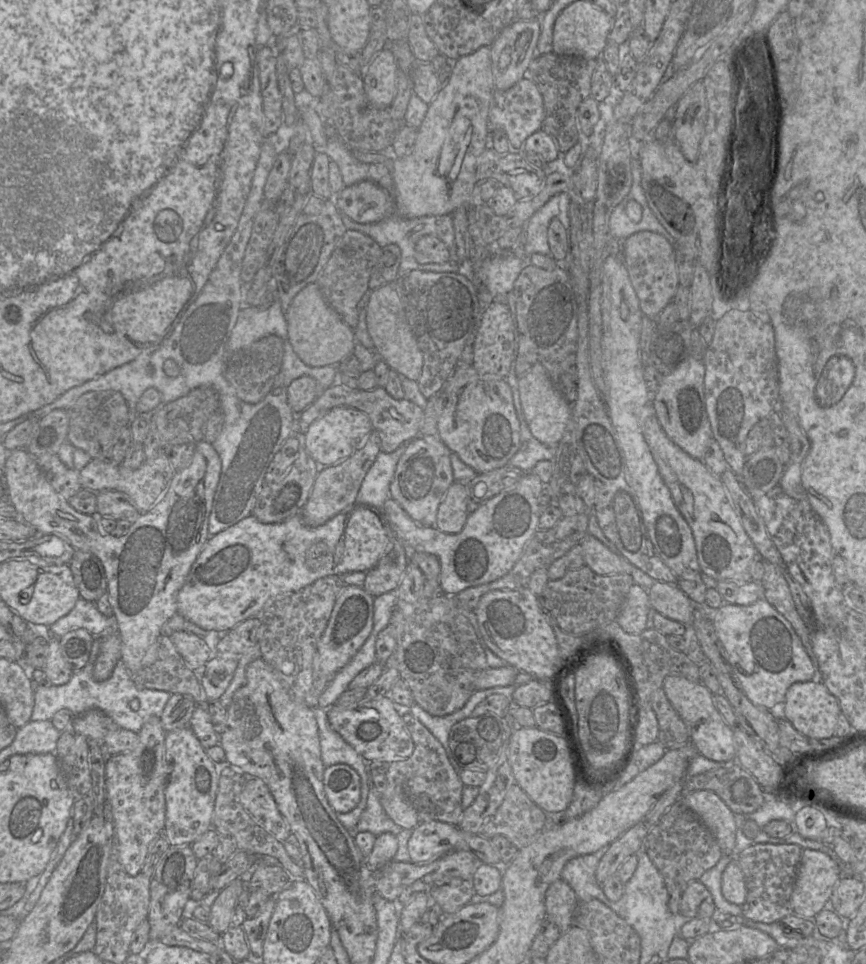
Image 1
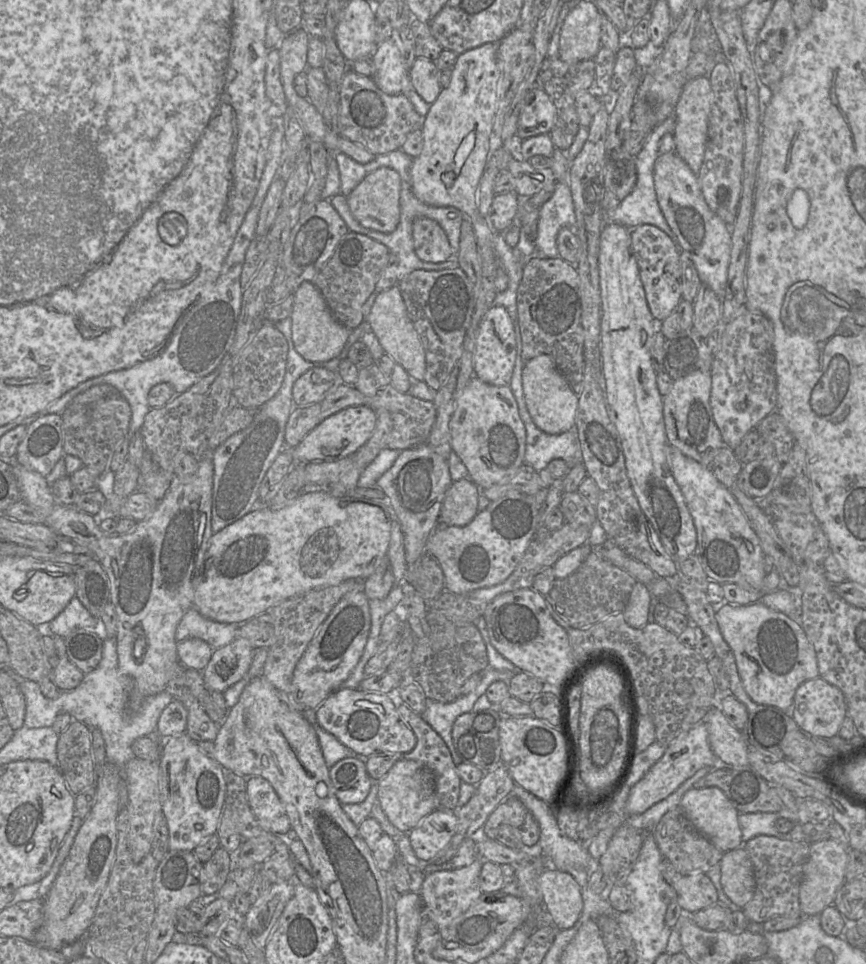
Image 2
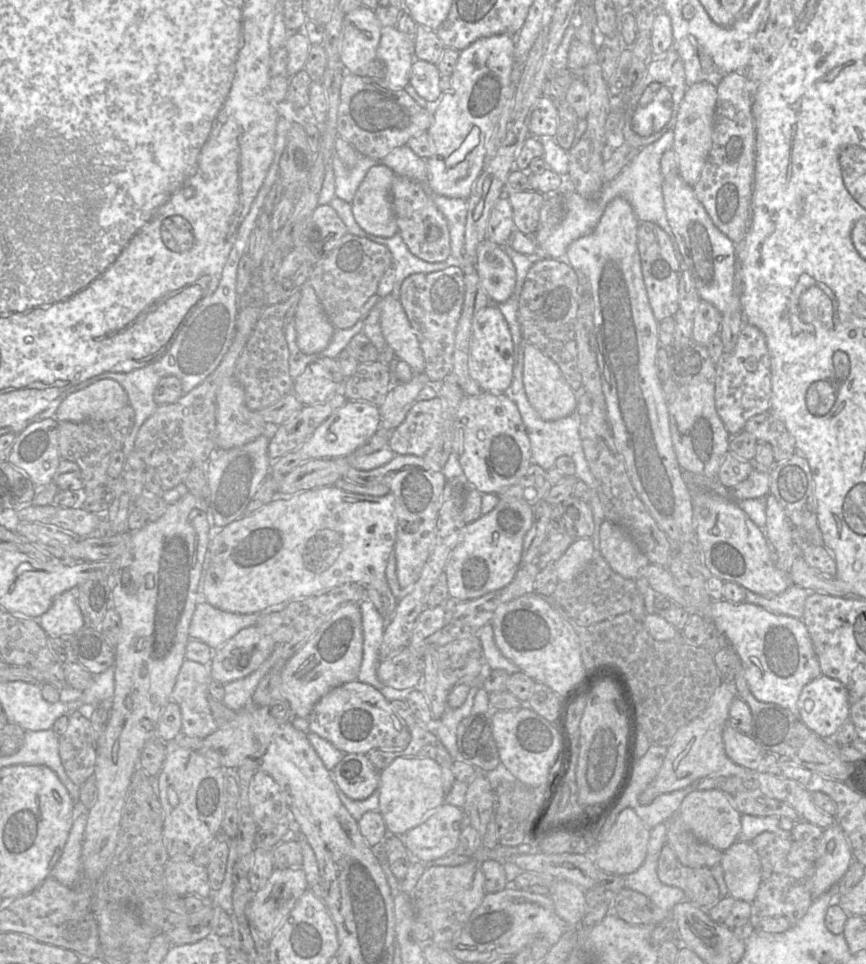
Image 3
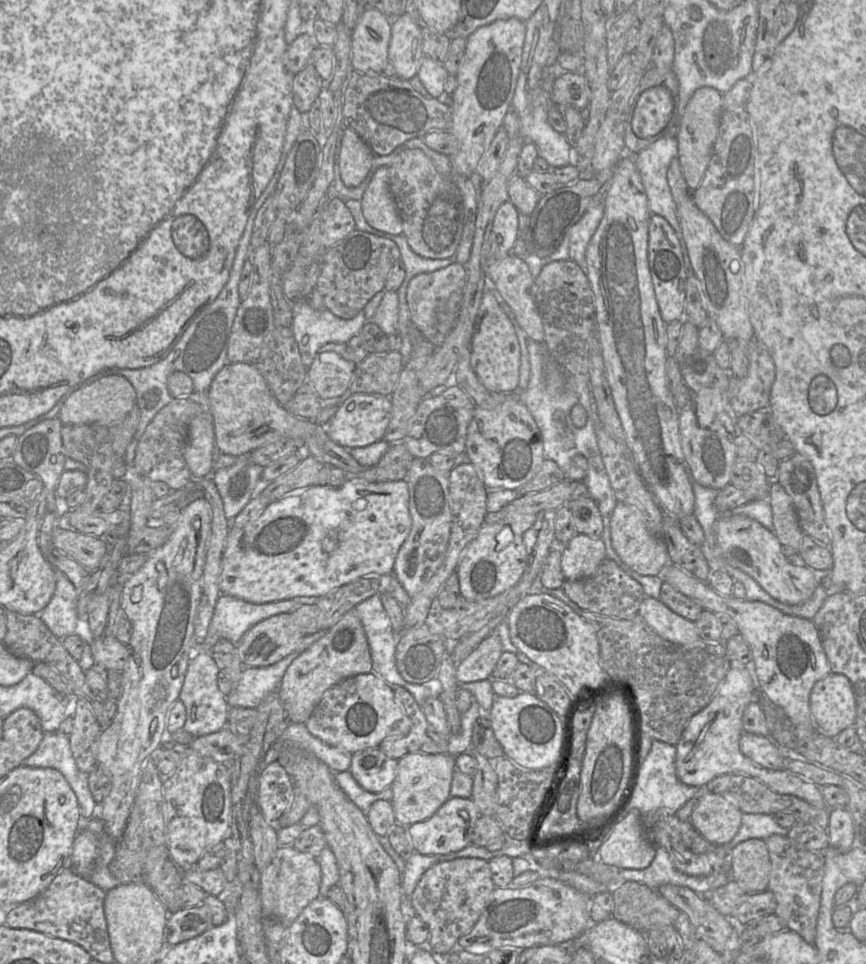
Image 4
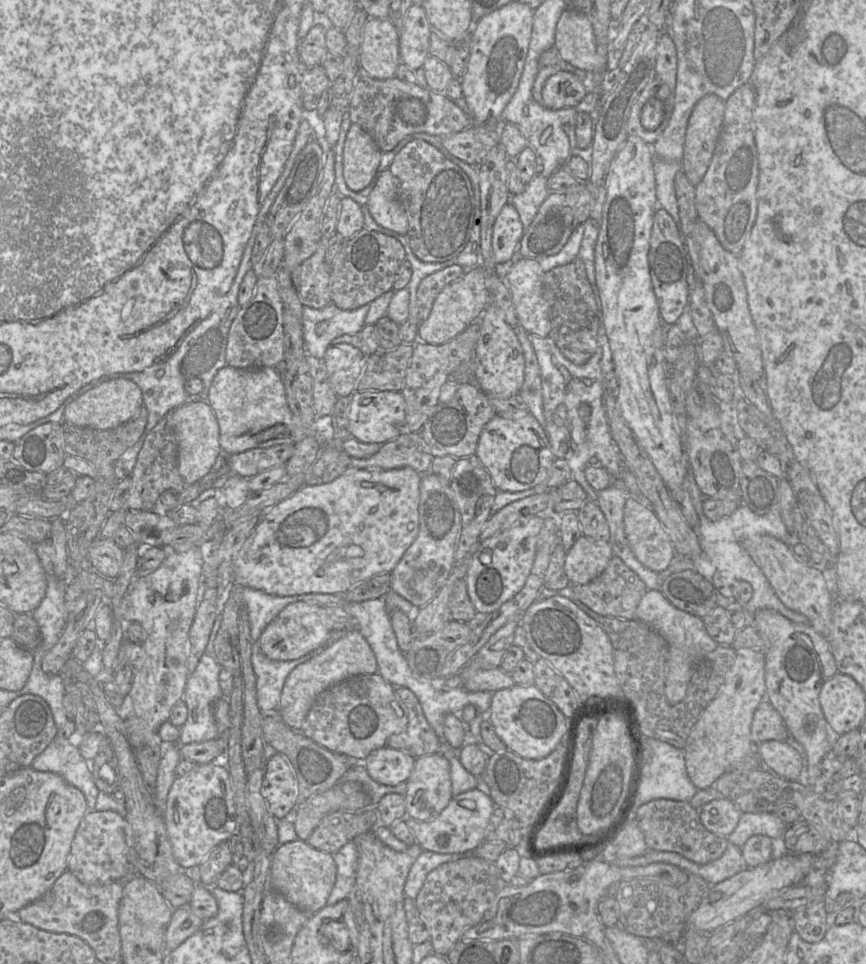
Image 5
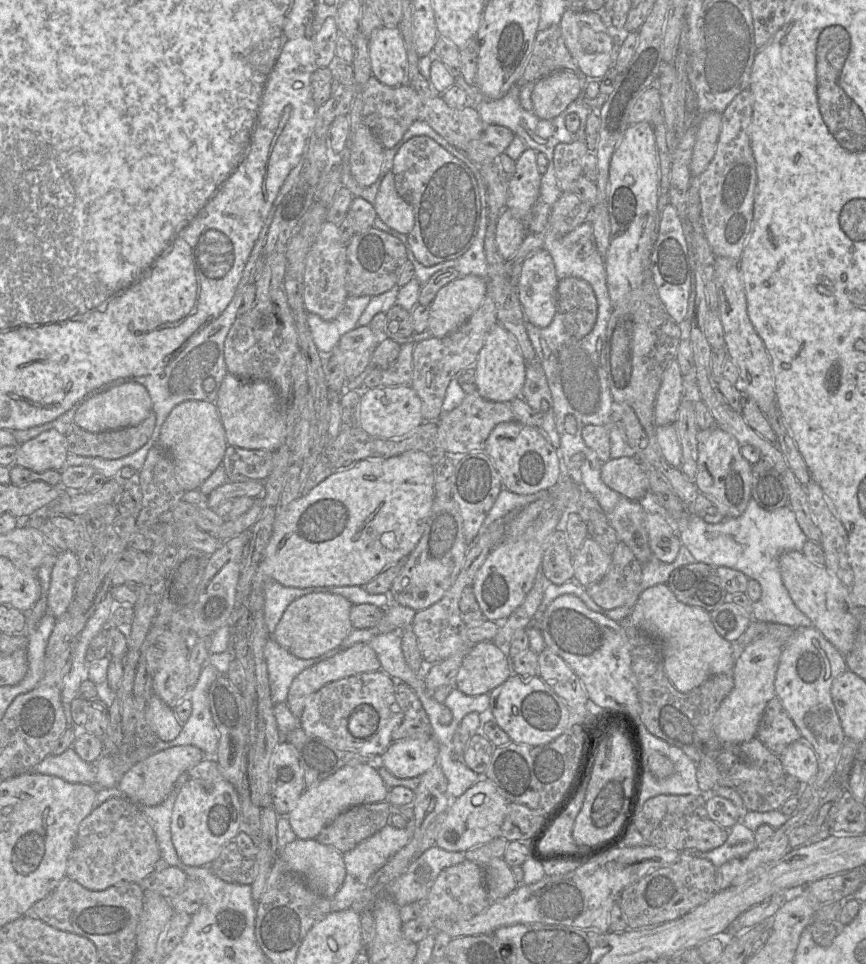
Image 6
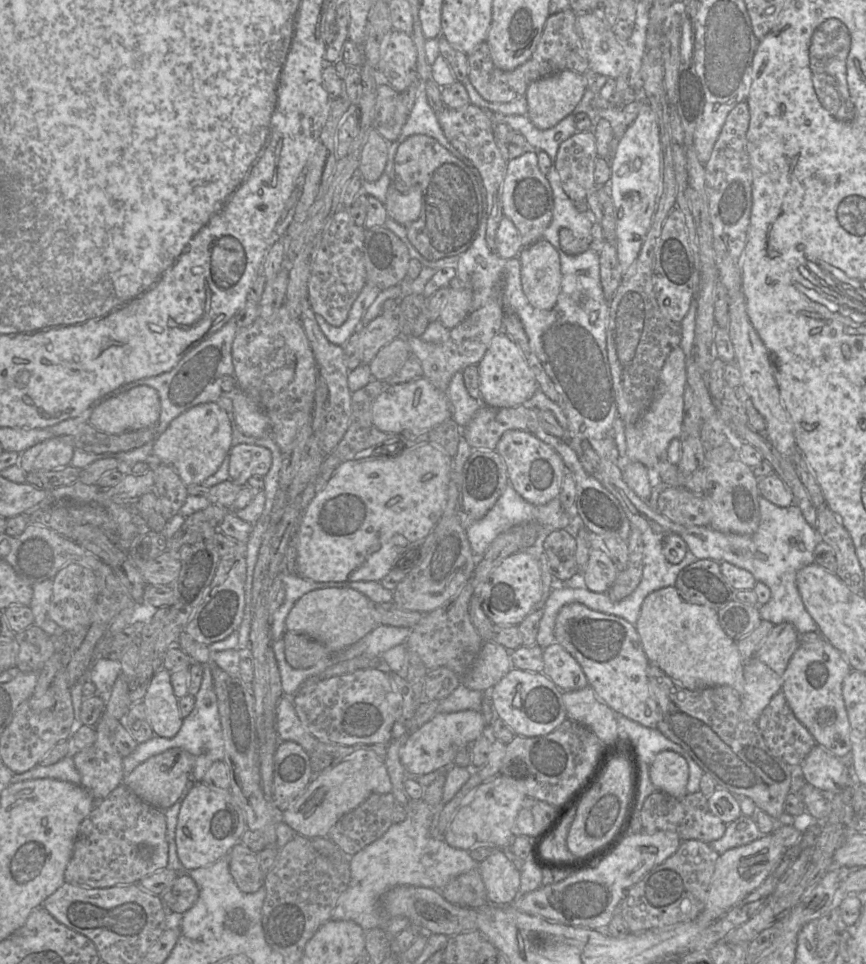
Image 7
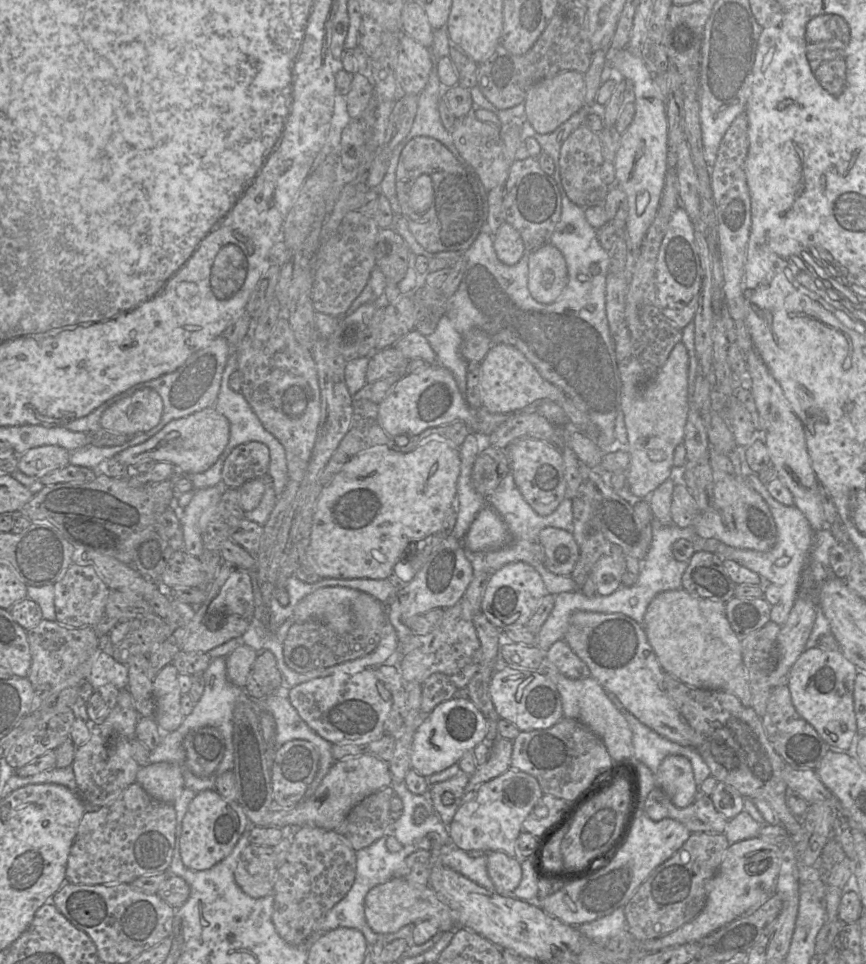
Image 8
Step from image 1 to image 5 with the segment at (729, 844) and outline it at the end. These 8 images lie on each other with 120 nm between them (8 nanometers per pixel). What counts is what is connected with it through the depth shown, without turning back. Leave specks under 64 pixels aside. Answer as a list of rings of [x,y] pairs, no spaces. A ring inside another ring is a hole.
[[[727,798],[712,800],[699,809],[702,824],[710,832],[726,838],[735,830],[741,813]]]

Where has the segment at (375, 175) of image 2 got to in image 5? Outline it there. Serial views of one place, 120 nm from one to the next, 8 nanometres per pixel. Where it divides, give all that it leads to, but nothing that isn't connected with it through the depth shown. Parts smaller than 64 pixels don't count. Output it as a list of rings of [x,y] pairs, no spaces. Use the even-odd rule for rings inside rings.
[[[389,170],[380,174],[365,206],[377,224],[406,236],[408,218],[396,196],[393,176]]]

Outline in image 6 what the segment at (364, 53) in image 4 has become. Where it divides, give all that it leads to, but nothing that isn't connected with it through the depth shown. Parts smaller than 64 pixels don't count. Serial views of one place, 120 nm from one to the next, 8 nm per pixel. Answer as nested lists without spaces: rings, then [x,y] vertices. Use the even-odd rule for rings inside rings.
[[[381,26],[368,37],[372,75],[390,86],[408,84],[408,56],[398,26]]]

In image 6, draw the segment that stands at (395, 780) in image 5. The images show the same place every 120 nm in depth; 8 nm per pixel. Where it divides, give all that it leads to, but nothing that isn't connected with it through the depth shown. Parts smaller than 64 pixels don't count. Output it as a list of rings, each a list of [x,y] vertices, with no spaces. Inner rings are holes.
[[[433,737],[393,742],[372,762],[397,778],[420,777],[438,763],[438,745]]]

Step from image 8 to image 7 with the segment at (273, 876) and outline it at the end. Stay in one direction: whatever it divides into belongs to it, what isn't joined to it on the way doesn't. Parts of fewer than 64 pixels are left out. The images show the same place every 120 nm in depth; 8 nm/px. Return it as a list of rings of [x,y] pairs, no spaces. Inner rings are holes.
[[[242,843],[235,844],[228,853],[230,873],[244,893],[255,893],[264,886],[265,874],[258,862],[258,852]]]

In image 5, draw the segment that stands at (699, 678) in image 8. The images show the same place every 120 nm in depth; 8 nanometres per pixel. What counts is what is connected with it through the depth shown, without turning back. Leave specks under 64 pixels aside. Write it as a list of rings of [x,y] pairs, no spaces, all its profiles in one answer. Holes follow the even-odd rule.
[[[647,590],[636,609],[635,619],[642,621],[659,633],[669,645],[665,696],[669,704],[681,702],[687,694],[694,666],[719,645],[707,633],[703,620],[676,608],[661,590]]]

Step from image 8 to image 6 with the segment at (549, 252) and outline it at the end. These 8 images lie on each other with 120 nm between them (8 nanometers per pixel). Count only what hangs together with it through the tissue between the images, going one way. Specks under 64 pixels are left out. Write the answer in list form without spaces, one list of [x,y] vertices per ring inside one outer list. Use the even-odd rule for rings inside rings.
[[[544,248],[522,262],[516,288],[525,323],[527,320],[540,328],[551,323],[557,312],[558,282],[553,259]]]

